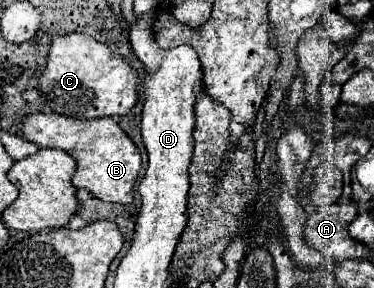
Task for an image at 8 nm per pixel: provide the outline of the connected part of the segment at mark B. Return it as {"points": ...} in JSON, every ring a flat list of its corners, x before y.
{"points":[[31,114,23,122,23,136,39,148,59,148,73,156,77,170,71,182,75,188,83,188,103,202,133,202,133,186,141,170,141,156,113,118,73,120,59,114]]}

